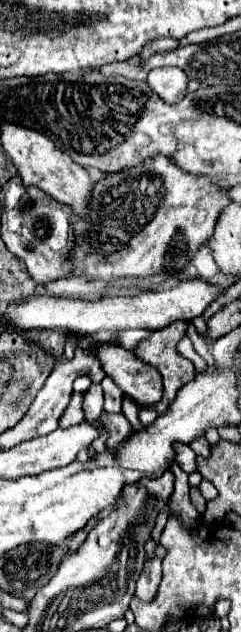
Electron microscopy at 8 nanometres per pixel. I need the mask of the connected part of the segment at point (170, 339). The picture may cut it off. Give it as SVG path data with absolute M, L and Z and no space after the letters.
M178 320L162 330L152 332L152 336L134 350L138 358L142 358L146 364L150 364L150 366L158 368L158 372L162 372L164 398L154 406L146 406L146 408L154 408L158 414L166 412L166 408L174 400L174 394L186 382L190 382L190 378L194 378L194 374L196 374L192 362L182 358L176 352L176 344L184 334L186 334L186 322Z

